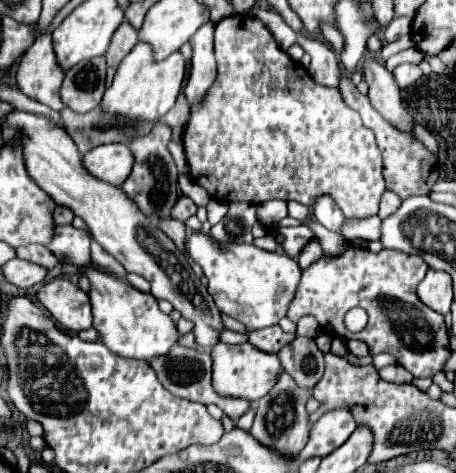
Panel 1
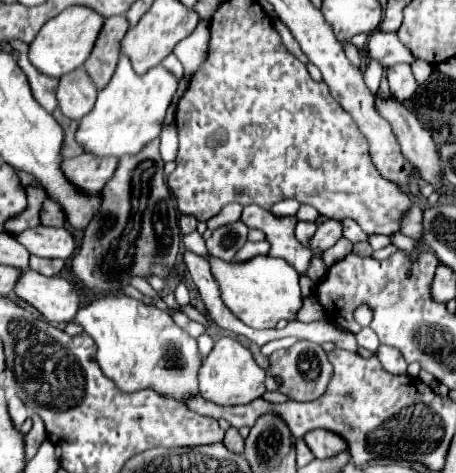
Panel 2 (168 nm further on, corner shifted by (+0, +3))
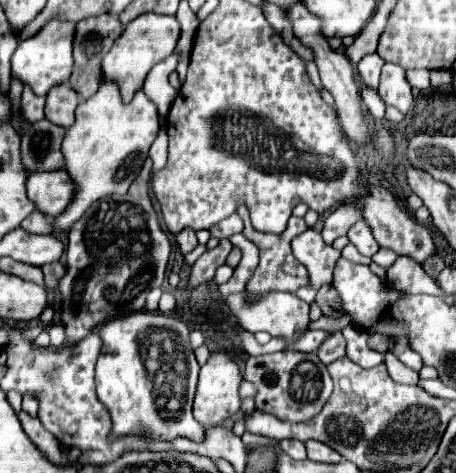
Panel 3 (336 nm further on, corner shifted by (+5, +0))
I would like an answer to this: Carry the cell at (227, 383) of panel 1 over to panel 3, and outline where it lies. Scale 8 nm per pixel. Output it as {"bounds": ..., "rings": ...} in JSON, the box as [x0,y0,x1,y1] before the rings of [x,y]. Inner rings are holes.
{"bounds":[193,353,243,429],"rings":[[[213,353],[209,357],[209,361],[201,367],[197,395],[195,395],[195,403],[193,403],[193,415],[205,429],[225,423],[239,411],[239,405],[241,405],[239,383],[241,383],[241,379],[243,377],[239,373],[237,363],[227,353]]]}

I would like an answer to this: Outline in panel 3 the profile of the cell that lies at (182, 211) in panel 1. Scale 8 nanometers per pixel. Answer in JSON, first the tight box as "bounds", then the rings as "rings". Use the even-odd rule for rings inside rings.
{"bounds":[177,229,197,255],"rings":[[[183,229],[179,235],[177,235],[177,245],[181,249],[183,255],[187,255],[189,251],[193,251],[197,247],[197,237],[195,237],[195,231],[193,229]]]}

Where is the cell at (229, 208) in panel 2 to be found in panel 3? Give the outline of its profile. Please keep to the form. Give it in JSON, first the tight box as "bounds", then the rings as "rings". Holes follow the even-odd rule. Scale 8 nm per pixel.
{"bounds":[211,213,243,239],"rings":[[[233,213],[231,217],[227,217],[227,219],[223,219],[219,225],[215,225],[215,227],[211,229],[211,235],[223,239],[223,237],[231,237],[231,235],[241,233],[241,231],[243,231],[243,221],[241,221],[241,217],[239,217],[237,213]]]}

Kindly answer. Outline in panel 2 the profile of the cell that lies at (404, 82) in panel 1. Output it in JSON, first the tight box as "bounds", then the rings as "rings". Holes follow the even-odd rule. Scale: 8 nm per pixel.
{"bounds":[388,64,418,102],"rings":[[[394,64],[392,68],[388,68],[388,84],[390,84],[390,92],[400,102],[408,100],[418,88],[412,68],[408,64]]]}

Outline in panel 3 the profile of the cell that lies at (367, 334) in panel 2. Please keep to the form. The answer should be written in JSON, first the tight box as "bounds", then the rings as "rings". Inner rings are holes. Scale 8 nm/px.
{"bounds":[369,333,389,353],"rings":[[[371,333],[369,335],[369,347],[375,351],[385,353],[389,349],[389,337],[387,335],[379,335],[379,333]]]}

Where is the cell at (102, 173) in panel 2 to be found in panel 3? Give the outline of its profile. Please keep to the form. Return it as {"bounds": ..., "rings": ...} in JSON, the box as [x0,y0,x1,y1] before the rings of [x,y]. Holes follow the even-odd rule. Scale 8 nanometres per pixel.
{"bounds":[27,169,71,219],"rings":[[[63,169],[51,173],[29,173],[27,197],[35,203],[37,211],[47,215],[49,219],[55,219],[71,203],[71,177]]]}

